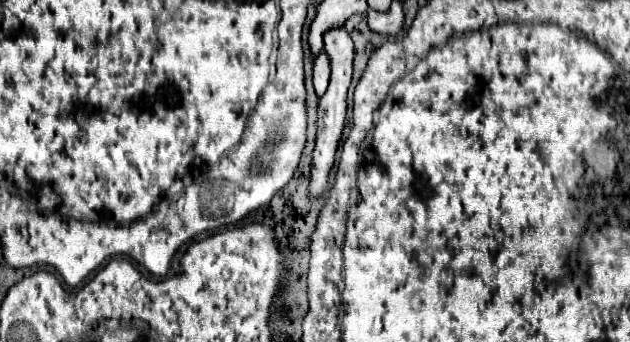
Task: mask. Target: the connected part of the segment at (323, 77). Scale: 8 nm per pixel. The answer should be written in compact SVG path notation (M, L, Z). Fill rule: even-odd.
M320 52L316 62L314 62L314 76L312 76L318 96L322 96L326 92L326 88L328 88L328 80L330 80L328 74L330 74L330 70L328 70L328 54Z

